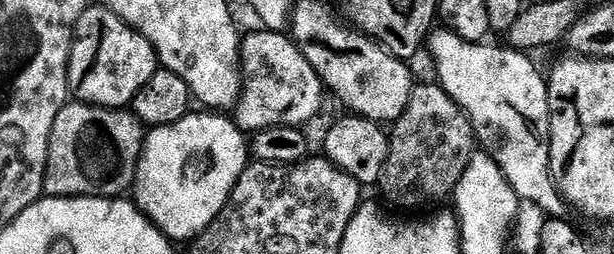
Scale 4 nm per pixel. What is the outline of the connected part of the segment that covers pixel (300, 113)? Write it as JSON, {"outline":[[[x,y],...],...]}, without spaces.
{"outline":[[[258,30],[249,34],[246,32],[241,38],[239,65],[242,83],[238,102],[233,108],[233,123],[245,135],[280,126],[300,128],[323,107],[323,81],[284,32]]]}

